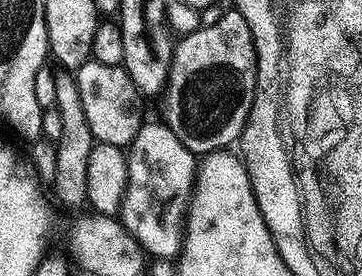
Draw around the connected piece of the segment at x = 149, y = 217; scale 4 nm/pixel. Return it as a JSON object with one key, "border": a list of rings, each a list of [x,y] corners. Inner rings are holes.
{"border":[[[165,122],[143,123],[128,146],[128,182],[120,223],[137,244],[154,258],[177,257],[184,235],[184,217],[194,186],[196,156],[172,134]]]}

